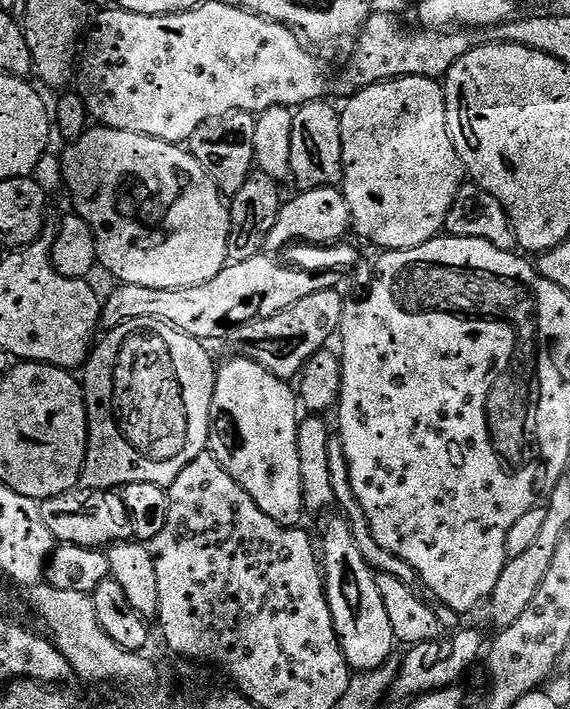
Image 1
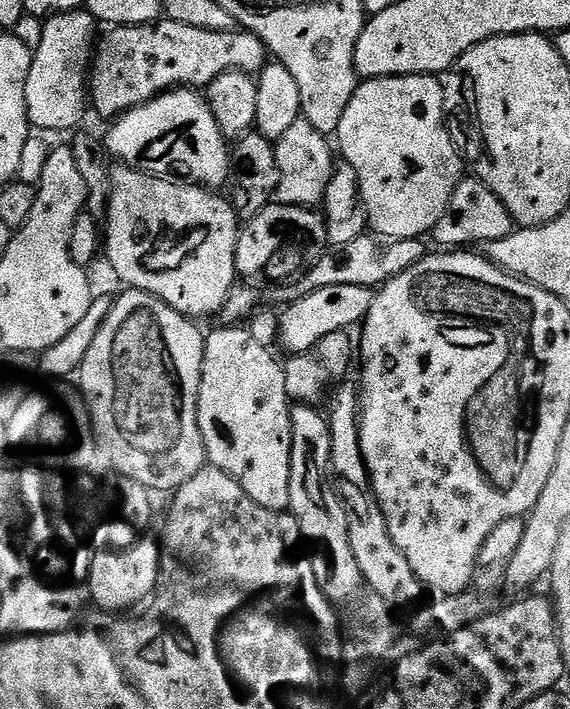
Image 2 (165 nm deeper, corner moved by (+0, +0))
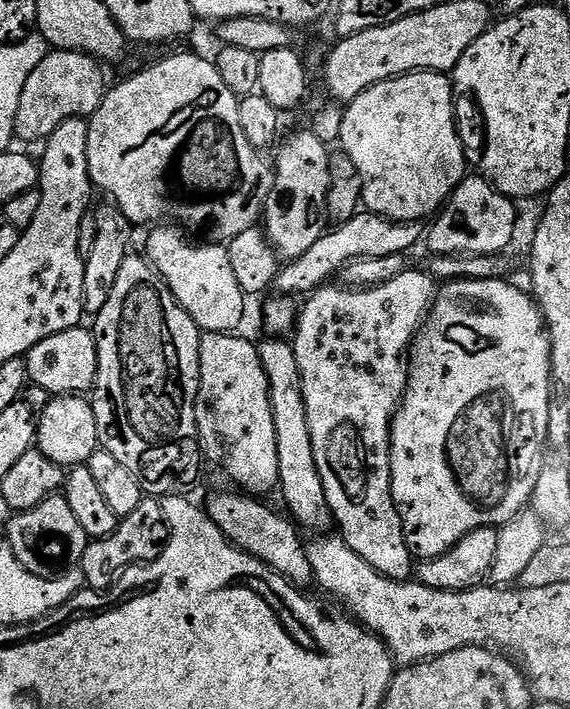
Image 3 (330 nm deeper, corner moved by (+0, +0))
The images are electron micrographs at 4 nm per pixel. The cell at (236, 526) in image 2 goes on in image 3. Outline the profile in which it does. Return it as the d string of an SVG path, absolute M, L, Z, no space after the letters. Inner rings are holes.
M216 492L206 503L208 517L222 530L222 534L236 548L241 548L243 552L248 552L254 558L258 558L263 564L279 572L281 576L288 579L289 584L297 586L308 586L312 584L314 577L306 540L299 536L295 523L283 520L276 512L271 512L264 504L259 504L259 499L248 494L235 496L232 492Z

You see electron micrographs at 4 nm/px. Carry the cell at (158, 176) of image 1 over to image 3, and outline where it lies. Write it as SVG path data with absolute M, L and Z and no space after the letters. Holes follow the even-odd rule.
M156 226L148 236L146 259L160 273L172 296L204 332L232 334L244 320L246 295L239 288L227 247L220 242L203 242L195 248L176 226Z

